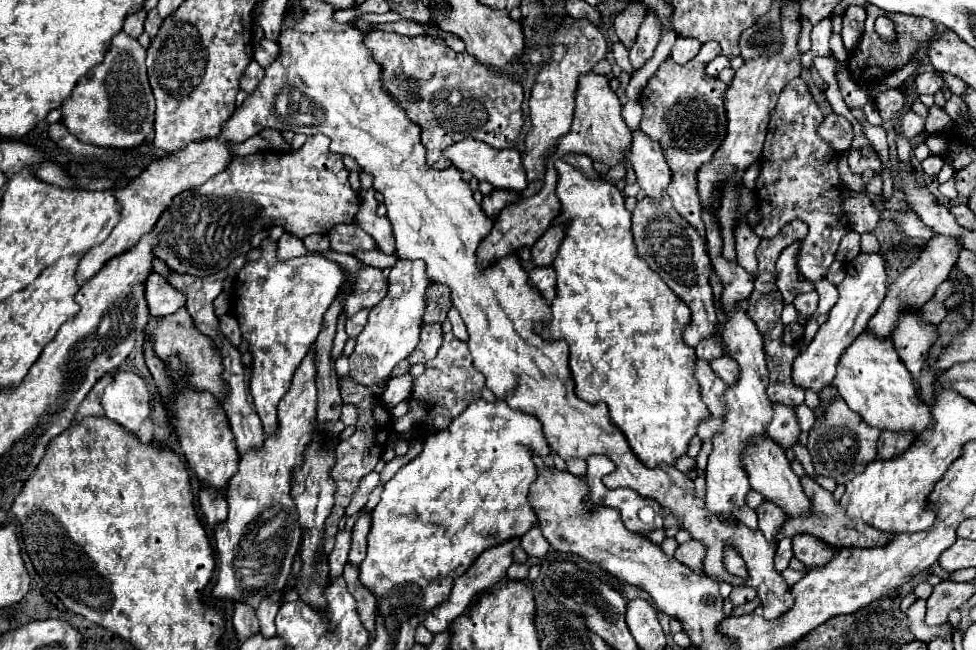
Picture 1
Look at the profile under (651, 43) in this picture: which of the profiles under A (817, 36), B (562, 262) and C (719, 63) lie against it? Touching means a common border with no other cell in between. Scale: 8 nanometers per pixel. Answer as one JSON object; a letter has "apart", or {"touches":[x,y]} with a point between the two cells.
{"A":"apart","B":"apart","C":"apart"}

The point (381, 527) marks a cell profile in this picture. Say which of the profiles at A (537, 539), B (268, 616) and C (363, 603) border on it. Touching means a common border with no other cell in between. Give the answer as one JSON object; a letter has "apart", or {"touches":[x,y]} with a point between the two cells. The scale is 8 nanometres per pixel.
{"A":{"touches":[528,531]},"B":"apart","C":{"touches":[366,586]}}

